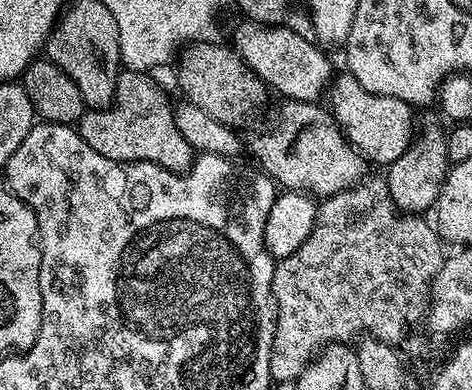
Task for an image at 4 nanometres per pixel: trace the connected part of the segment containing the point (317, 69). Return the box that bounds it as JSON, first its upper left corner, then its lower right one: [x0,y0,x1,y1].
[232,21,332,103]

